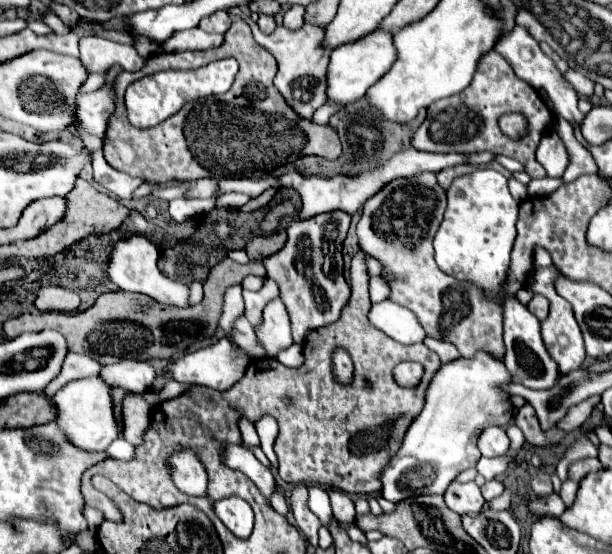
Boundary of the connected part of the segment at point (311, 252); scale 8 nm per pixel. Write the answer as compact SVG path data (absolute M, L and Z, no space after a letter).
M328 212L302 222L292 222L286 246L263 260L266 274L278 284L280 300L292 316L292 336L296 344L302 344L310 330L338 320L340 308L348 302L350 286L344 280L342 264L342 242L348 234L348 226L350 216L346 212Z

